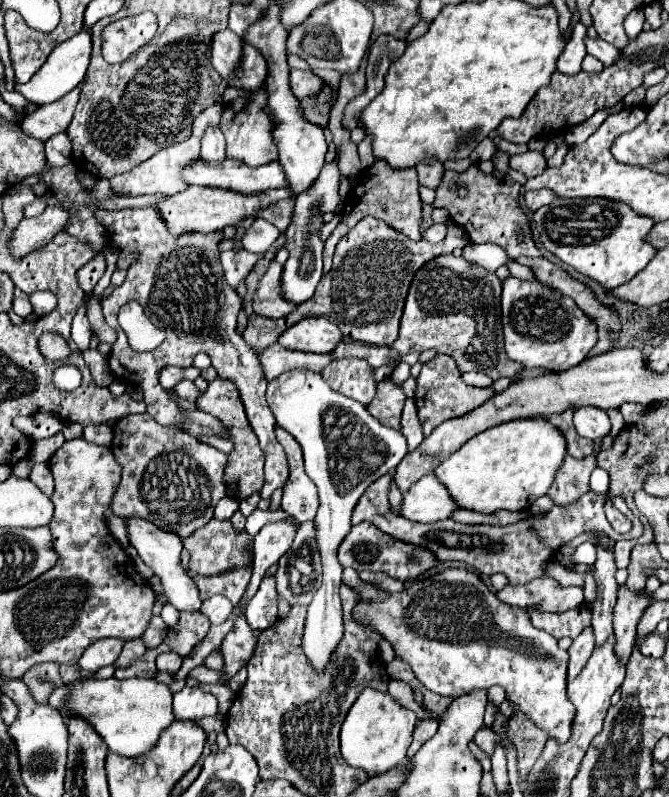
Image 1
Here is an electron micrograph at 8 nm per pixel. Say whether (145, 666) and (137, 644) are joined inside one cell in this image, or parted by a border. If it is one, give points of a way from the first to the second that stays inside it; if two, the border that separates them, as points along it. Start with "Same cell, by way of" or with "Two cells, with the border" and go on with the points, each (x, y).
Two cells, with the border (117, 670), (128, 668), (133, 662), (142, 658), (143, 654), (148, 650)

